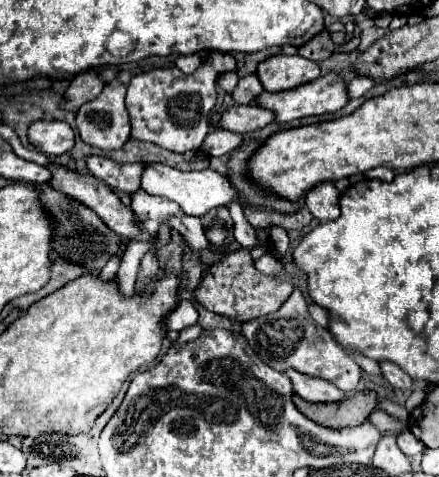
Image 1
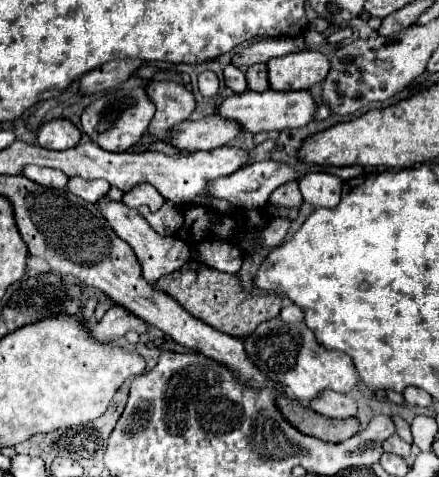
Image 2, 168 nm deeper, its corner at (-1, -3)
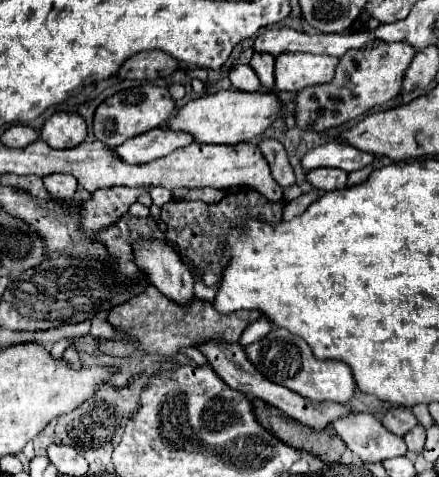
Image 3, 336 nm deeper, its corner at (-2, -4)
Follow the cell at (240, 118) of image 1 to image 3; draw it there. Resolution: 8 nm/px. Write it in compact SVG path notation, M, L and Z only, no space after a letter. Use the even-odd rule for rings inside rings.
M157 127L157 129L151 129L147 133L141 133L129 141L125 141L123 145L115 147L113 151L125 163L141 165L141 163L155 161L157 157L165 157L167 153L171 153L179 147L191 145L191 143L193 143L193 137L189 137L189 133L177 133L167 127Z

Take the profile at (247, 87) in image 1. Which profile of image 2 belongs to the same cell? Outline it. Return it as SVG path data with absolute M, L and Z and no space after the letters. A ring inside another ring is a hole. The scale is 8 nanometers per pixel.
M258 62L258 64L248 66L248 70L246 70L246 80L248 80L248 90L264 92L266 88L270 88L266 64L264 64L264 62Z

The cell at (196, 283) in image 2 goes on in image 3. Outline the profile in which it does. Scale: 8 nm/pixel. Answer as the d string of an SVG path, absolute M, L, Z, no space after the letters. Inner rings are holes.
M149 285L143 293L139 293L137 297L129 299L125 305L119 305L115 309L117 311L111 311L111 315L109 315L109 321L119 329L131 327L127 335L141 343L139 349L135 349L131 345L117 343L117 341L101 341L101 349L107 355L115 355L115 357L127 357L127 355L133 355L135 351L175 355L181 347L195 347L197 343L207 341L207 339L239 341L239 337L247 329L247 325L251 325L253 321L263 317L263 313L257 309L255 311L235 311L235 313L225 315L225 313L219 313L211 301L201 301L197 297L193 297L191 301L181 305L181 303L175 303L173 299L165 297L163 293L159 293L153 285Z

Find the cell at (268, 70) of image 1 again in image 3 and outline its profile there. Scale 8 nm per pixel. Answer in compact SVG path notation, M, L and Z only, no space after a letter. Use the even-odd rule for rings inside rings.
M283 53L275 59L275 87L301 91L309 85L329 83L335 75L337 57L313 53Z

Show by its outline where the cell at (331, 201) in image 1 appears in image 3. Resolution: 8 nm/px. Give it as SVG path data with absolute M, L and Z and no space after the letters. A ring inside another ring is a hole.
M313 169L307 173L307 181L313 185L313 189L327 193L345 187L347 173L341 169Z

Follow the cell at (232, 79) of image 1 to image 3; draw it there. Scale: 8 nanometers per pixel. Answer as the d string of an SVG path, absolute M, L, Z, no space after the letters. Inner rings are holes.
M233 65L229 71L229 79L235 89L239 91L257 91L261 83L249 65Z

